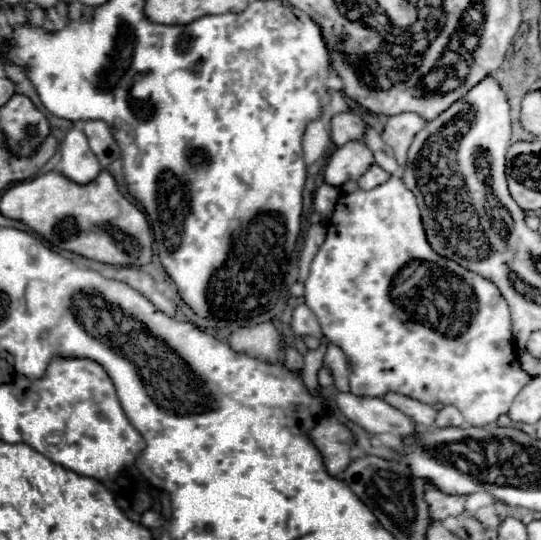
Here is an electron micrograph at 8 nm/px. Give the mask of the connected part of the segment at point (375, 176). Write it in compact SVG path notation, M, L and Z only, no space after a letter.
M372 164L372 166L368 168L368 172L366 172L364 176L360 176L358 186L360 186L362 190L372 190L374 186L380 186L380 184L382 184L382 182L386 182L388 178L390 178L390 174L388 174L388 172L384 172L380 166Z

